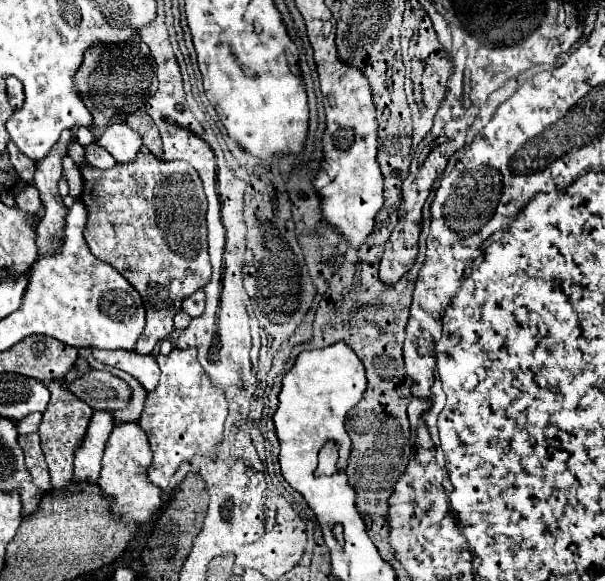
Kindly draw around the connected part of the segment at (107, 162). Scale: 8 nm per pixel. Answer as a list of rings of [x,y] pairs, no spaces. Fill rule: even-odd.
[[[90,143],[86,147],[86,161],[98,169],[110,169],[116,163],[114,157],[106,149],[102,149],[98,143]]]

